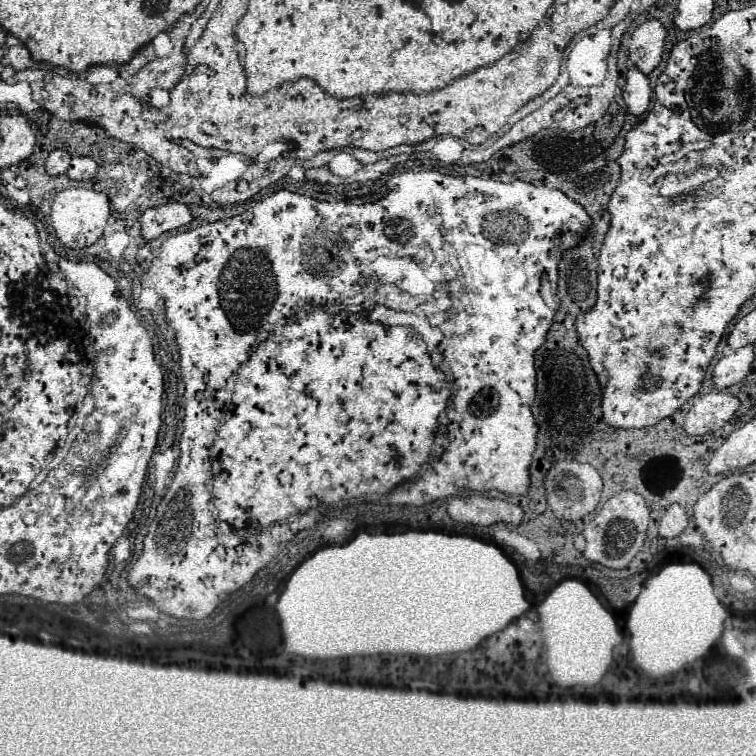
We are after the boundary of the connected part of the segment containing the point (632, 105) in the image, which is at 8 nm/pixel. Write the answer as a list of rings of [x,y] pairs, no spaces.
[[[631,67],[627,71],[627,85],[623,91],[623,99],[633,115],[643,115],[647,111],[651,101],[651,85],[641,69]]]

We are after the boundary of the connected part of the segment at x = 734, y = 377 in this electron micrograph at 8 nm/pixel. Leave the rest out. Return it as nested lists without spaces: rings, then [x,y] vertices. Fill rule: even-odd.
[[[745,345],[733,353],[723,355],[717,361],[717,365],[713,367],[713,383],[719,389],[727,389],[727,387],[739,383],[749,373],[753,361],[755,361],[755,347],[753,345]]]

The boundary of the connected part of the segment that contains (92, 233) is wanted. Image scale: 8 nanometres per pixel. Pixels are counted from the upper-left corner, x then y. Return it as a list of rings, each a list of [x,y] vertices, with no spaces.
[[[69,187],[69,189],[63,189],[55,197],[51,209],[53,209],[51,211],[51,223],[55,227],[57,237],[67,247],[73,247],[73,249],[93,245],[103,235],[103,229],[107,225],[107,219],[111,217],[107,193],[99,193],[95,189],[85,189],[85,187]]]

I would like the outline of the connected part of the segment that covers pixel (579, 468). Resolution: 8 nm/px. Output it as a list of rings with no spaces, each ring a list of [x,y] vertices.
[[[559,461],[555,463],[547,475],[545,475],[545,491],[547,491],[547,503],[549,509],[559,517],[559,519],[569,519],[569,521],[579,521],[585,515],[589,515],[591,511],[595,511],[599,499],[601,499],[601,475],[597,473],[597,469],[589,463],[581,463],[581,461]]]

